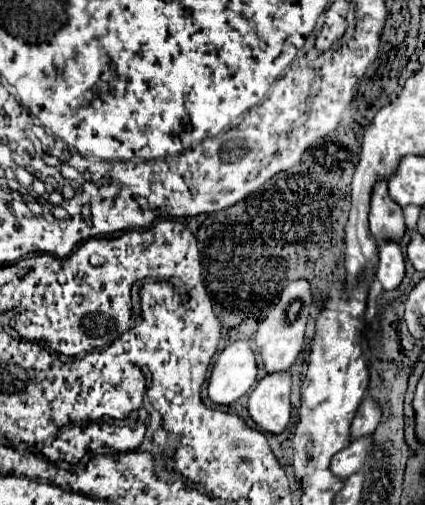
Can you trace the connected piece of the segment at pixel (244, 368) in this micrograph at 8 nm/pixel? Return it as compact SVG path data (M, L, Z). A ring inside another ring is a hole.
M235 341L217 357L209 377L207 395L215 405L231 405L251 389L255 379L255 353L247 341Z

